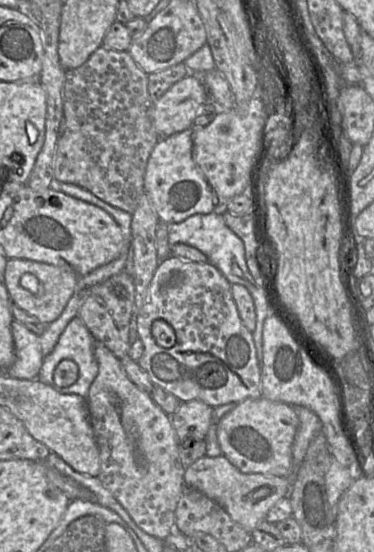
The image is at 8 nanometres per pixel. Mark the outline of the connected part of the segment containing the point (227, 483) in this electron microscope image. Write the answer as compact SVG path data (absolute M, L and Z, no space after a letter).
M224 455L199 458L185 469L184 484L199 490L220 504L230 517L248 532L265 520L273 505L288 497L291 484L288 478L260 473L242 473Z

